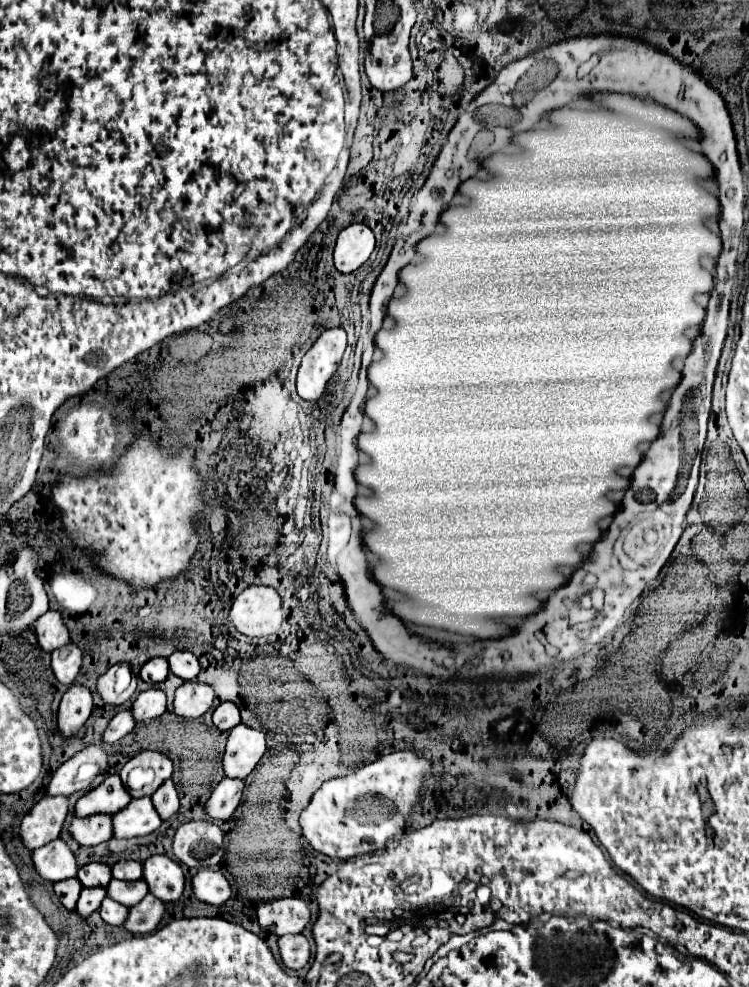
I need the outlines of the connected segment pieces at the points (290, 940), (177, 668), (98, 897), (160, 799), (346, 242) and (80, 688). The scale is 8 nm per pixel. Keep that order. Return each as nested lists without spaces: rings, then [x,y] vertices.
[[[305,935],[279,937],[279,951],[285,967],[289,969],[303,969],[309,961],[309,941]]]
[[[175,651],[173,655],[167,657],[167,661],[169,661],[171,673],[181,677],[183,681],[195,679],[199,675],[199,671],[201,671],[199,661],[197,661],[197,657],[191,651]]]
[[[83,887],[81,897],[77,901],[77,913],[81,917],[89,917],[93,911],[101,907],[101,901],[107,897],[105,887]]]
[[[167,779],[153,795],[151,795],[151,801],[159,813],[159,817],[163,819],[169,819],[171,815],[175,815],[179,811],[179,795],[177,795],[177,789],[175,789],[175,783],[173,779]]]
[[[353,223],[345,227],[335,245],[335,267],[341,273],[353,273],[359,269],[375,249],[375,235],[363,223]]]
[[[71,685],[59,705],[57,725],[65,737],[75,735],[93,709],[93,695],[85,685]]]

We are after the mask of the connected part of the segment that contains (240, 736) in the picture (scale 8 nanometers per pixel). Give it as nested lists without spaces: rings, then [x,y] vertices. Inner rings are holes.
[[[243,723],[235,725],[229,731],[227,747],[223,755],[225,775],[235,777],[235,779],[245,779],[255,769],[255,765],[259,763],[265,751],[267,747],[265,747],[263,731],[257,731]]]

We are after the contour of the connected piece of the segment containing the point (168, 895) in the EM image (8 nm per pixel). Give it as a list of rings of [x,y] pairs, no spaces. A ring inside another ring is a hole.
[[[151,855],[143,863],[143,879],[149,885],[149,891],[165,903],[177,901],[183,893],[183,869],[167,855]]]

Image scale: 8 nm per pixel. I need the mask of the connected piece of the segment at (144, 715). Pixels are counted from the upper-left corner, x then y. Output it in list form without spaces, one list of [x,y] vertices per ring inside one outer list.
[[[147,689],[143,693],[137,695],[135,703],[133,703],[133,717],[143,723],[155,717],[161,717],[165,713],[165,705],[167,705],[167,695],[161,689]]]

